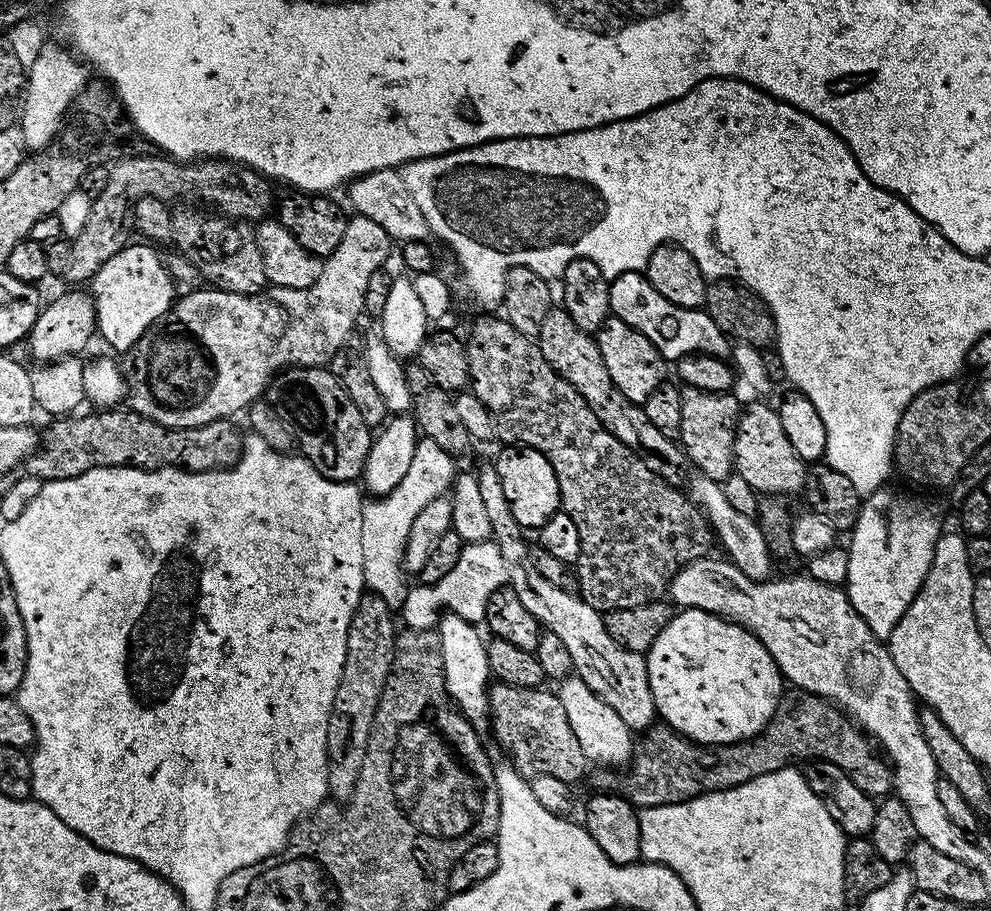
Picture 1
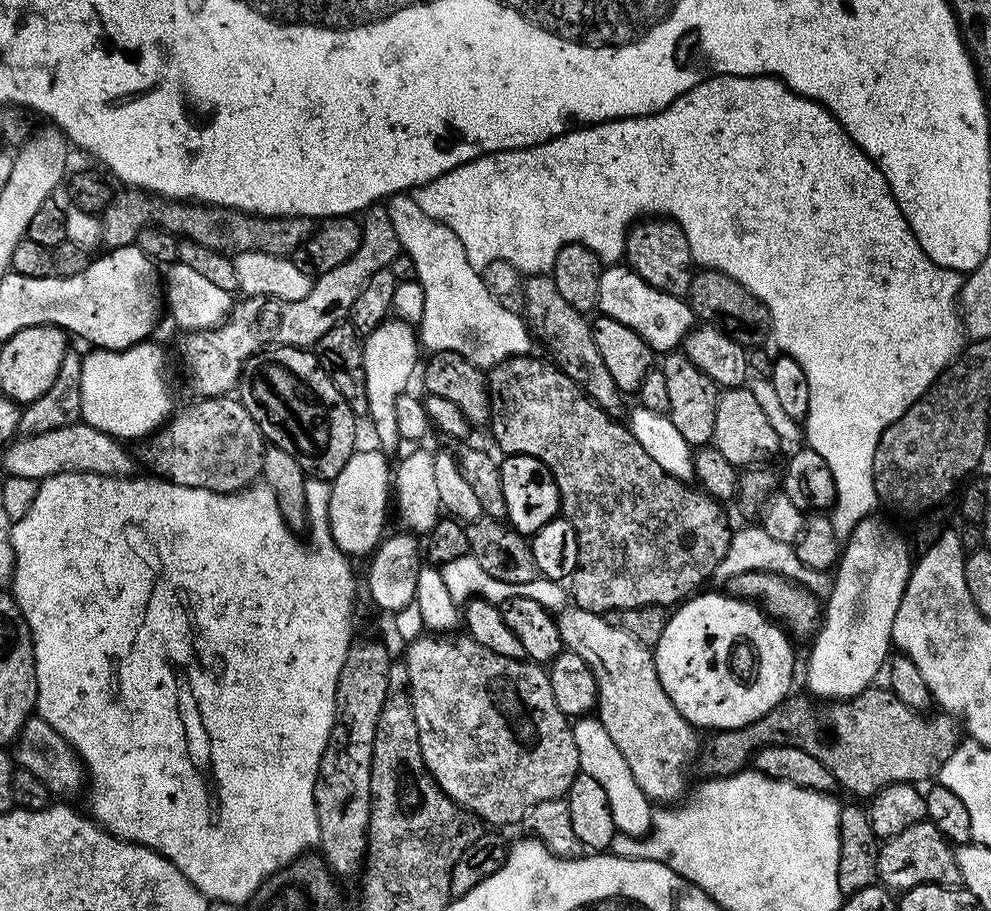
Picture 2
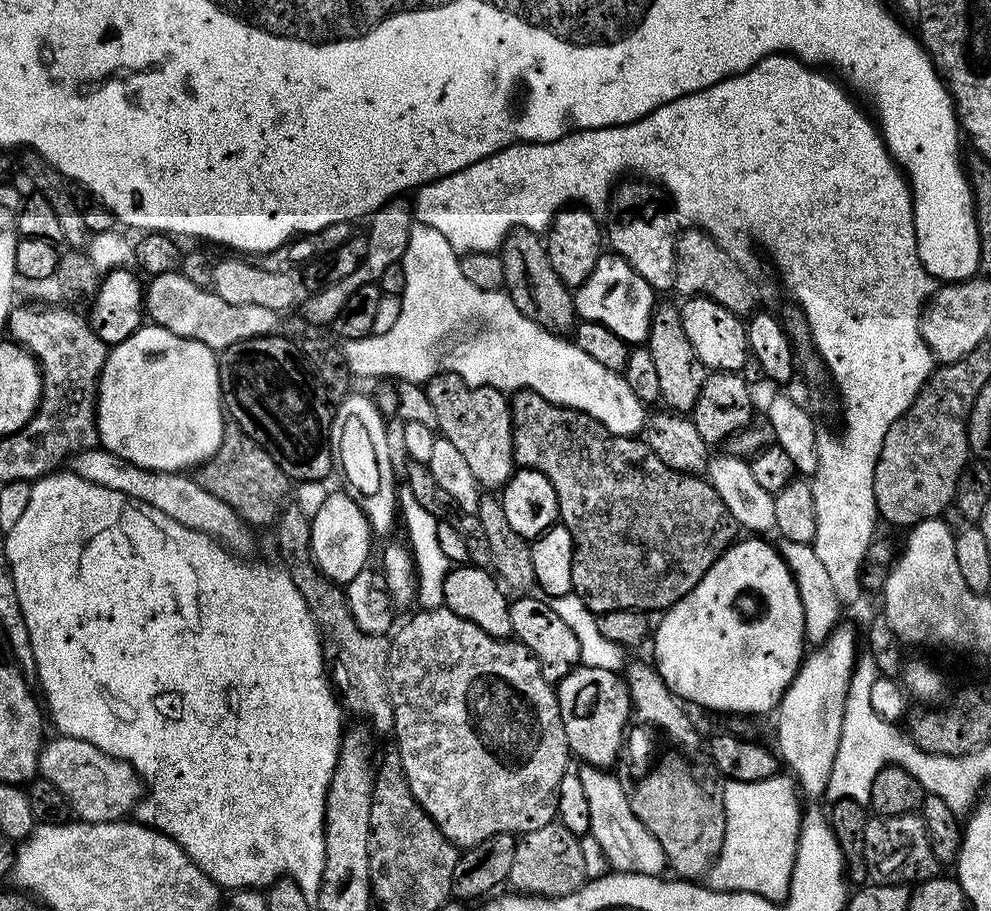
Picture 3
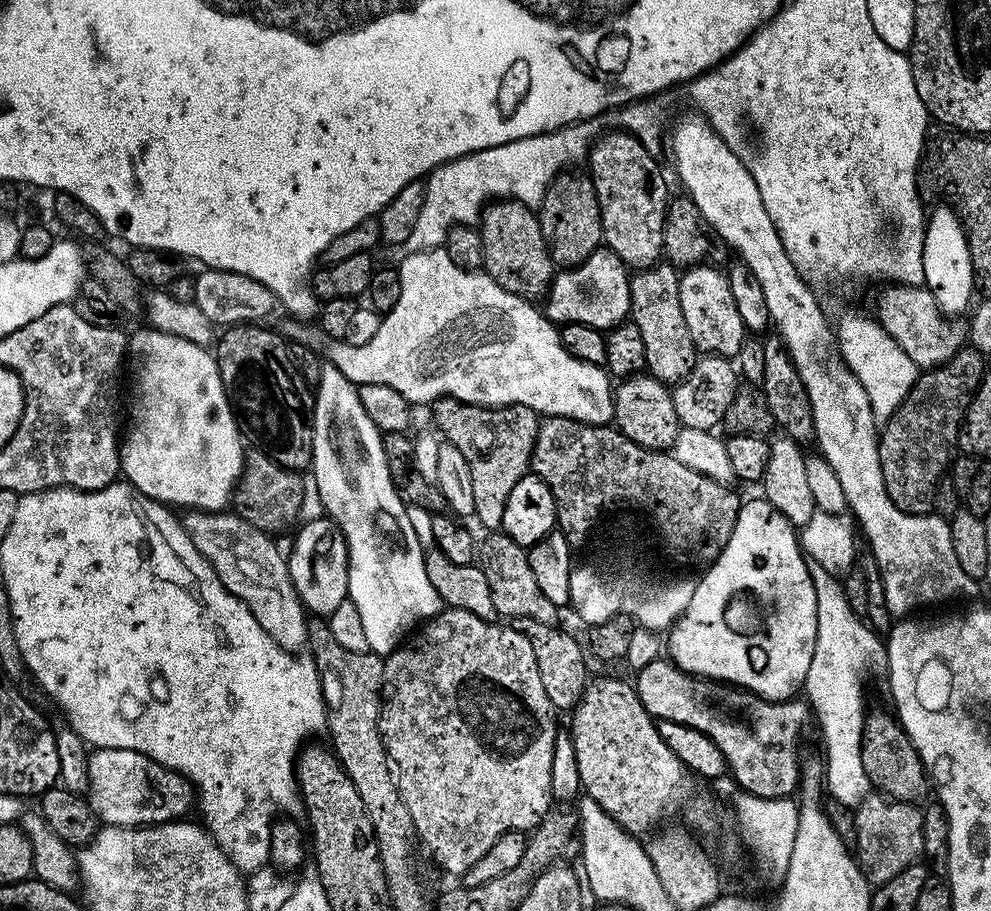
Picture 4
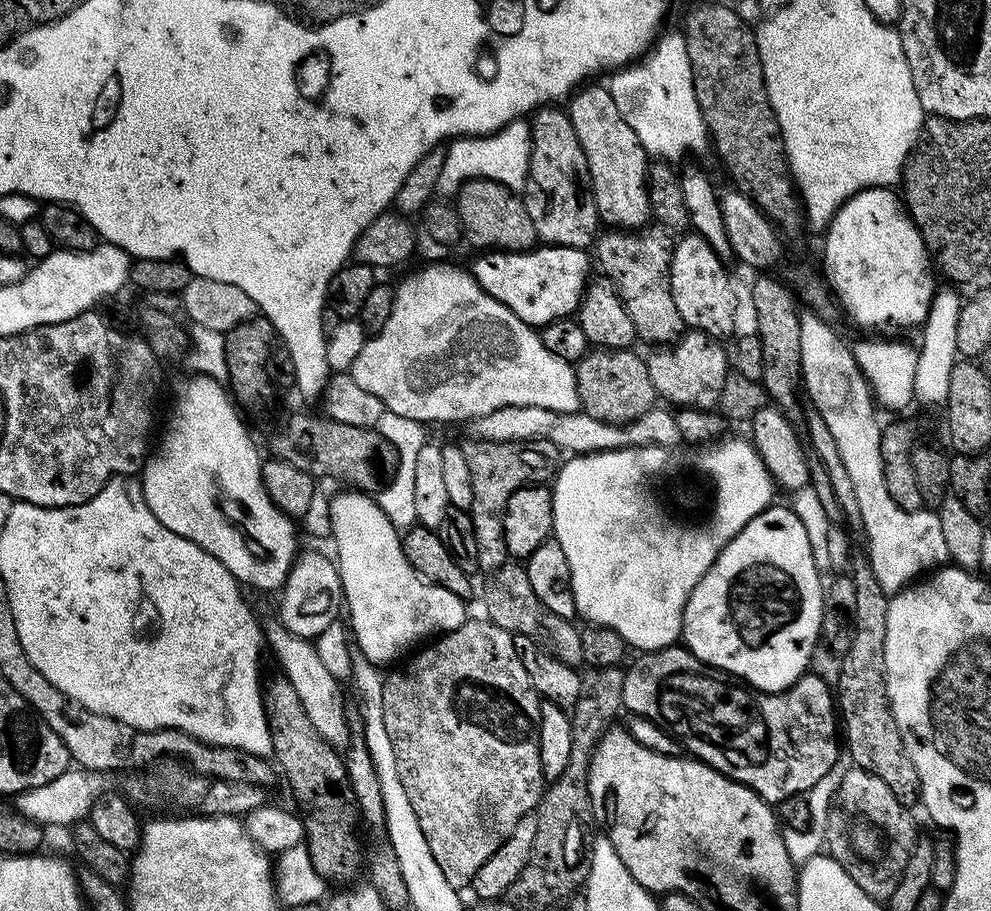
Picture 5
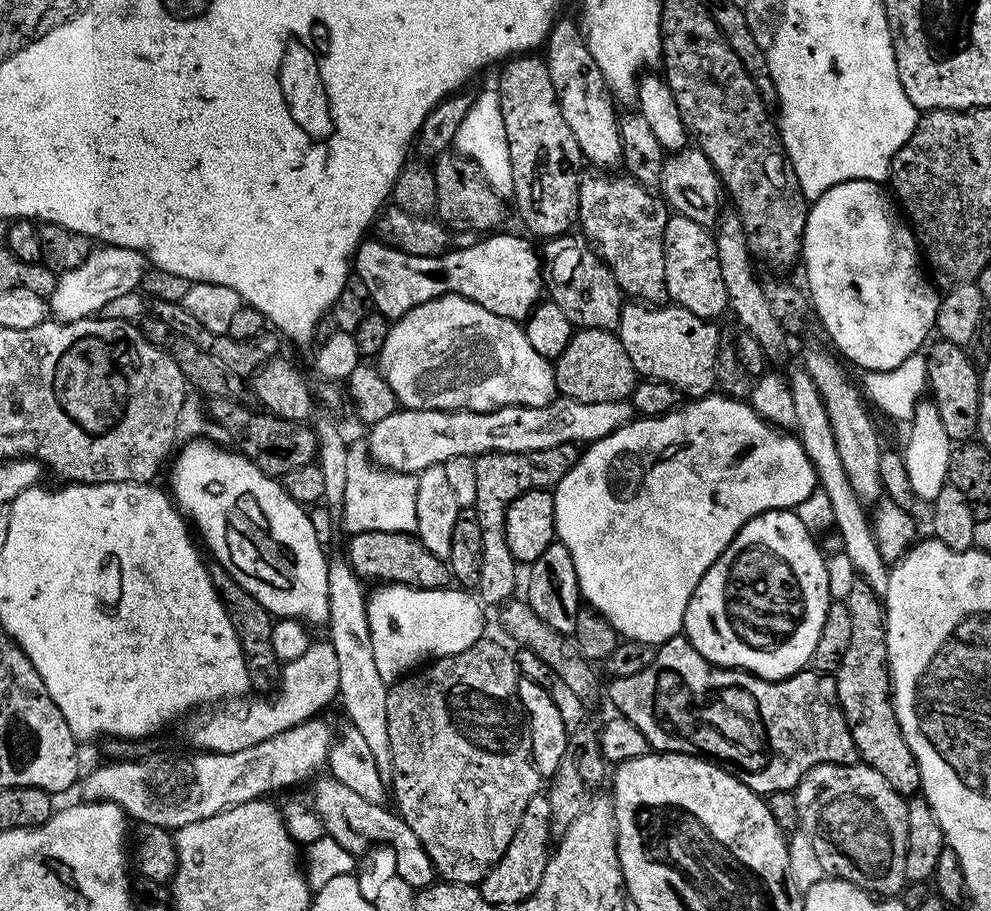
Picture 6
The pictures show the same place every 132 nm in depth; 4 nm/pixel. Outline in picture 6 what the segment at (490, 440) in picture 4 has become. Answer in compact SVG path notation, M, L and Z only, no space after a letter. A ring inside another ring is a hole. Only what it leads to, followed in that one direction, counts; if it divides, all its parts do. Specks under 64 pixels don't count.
M574 444L554 446L550 450L537 452L484 452L475 457L474 466L478 498L475 502L478 526L482 526L482 574L478 578L475 591L485 605L503 606L517 595L516 568L518 561L510 554L506 542L506 510L514 498L530 490L555 489L560 479L575 466L580 459L581 449Z

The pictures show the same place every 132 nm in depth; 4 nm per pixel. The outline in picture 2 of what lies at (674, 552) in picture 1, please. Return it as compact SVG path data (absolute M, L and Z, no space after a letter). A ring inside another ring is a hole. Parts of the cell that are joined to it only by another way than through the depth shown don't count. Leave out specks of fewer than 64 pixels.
M535 355L512 356L509 360L503 360L496 364L487 373L488 394L492 397L492 419L490 429L496 444L501 448L504 456L533 456L538 458L550 470L550 474L556 483L556 489L560 495L560 512L563 519L569 520L574 526L578 538L578 562L576 570L570 577L570 596L575 607L594 612L607 614L617 612L623 608L634 606L650 606L658 604L661 606L679 605L689 599L697 590L703 589L709 579L713 579L718 562L726 555L726 546L730 546L730 538L733 529L728 528L728 516L723 512L721 505L713 500L711 496L704 495L703 491L697 490L691 483L679 480L670 475L642 446L633 438L623 423L615 424L613 417L605 412L603 408L592 403L587 396L565 372L560 371L555 364L547 359L535 360Z

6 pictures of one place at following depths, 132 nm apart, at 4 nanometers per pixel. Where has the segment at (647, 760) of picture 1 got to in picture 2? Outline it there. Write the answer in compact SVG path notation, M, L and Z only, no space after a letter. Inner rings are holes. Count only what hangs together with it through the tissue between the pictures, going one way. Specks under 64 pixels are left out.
M873 686L867 688L865 692L851 696L849 700L833 703L826 707L828 709L821 716L812 709L811 699L808 701L789 698L774 710L770 710L770 714L758 718L745 728L731 728L729 732L716 732L713 735L712 748L705 747L699 753L698 768L700 764L701 777L733 776L735 772L745 771L749 767L756 752L773 744L785 744L798 747L812 755L818 762L822 762L826 770L833 775L835 783L840 788L842 786L846 791L853 792L856 795L853 797L856 798L870 798L875 792L891 784L919 785L920 780L931 781L939 773L946 758L954 754L956 745L960 743L961 725L947 714L939 714L940 716L934 717L933 720L927 720L923 711L910 708L907 704L900 704L891 690L881 688Z

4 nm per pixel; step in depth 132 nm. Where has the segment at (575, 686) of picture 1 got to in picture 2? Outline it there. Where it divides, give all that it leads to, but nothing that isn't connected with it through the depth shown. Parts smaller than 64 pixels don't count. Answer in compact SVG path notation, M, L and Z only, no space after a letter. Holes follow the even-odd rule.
M580 718L572 724L574 746L578 746L580 771L585 776L594 778L602 790L606 790L606 802L610 802L610 814L614 818L617 833L633 838L647 836L652 829L653 801L634 782L634 774L630 774L630 766L626 766L626 758L614 746L610 734L602 726L599 718Z

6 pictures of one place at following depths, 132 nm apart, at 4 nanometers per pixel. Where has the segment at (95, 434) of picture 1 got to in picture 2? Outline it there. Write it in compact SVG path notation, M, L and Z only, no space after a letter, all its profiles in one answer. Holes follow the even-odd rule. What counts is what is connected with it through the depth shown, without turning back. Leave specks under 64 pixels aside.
M229 394L226 396L214 396L211 398L201 399L200 404L192 404L188 410L177 415L174 419L171 419L168 423L156 429L151 436L147 437L139 445L140 456L138 452L138 460L141 465L144 464L149 468L151 475L156 478L163 478L168 480L171 484L177 484L178 486L186 486L187 488L201 488L202 490L210 490L211 492L242 492L251 489L253 485L261 479L264 470L264 450L266 447L266 441L263 434L258 430L258 426L254 422L254 418L250 418L250 410L246 410L246 406L235 395Z

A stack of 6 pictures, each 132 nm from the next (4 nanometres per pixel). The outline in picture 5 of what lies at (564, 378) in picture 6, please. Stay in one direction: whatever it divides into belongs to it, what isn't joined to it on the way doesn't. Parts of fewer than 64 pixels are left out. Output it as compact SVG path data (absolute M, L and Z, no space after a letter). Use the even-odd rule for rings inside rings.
M596 348L585 352L581 360L575 361L576 389L580 399L580 408L587 416L598 418L607 424L628 424L634 418L646 414L657 403L658 397L654 390L654 382L650 382L648 366L643 355L635 356L632 350L613 350Z

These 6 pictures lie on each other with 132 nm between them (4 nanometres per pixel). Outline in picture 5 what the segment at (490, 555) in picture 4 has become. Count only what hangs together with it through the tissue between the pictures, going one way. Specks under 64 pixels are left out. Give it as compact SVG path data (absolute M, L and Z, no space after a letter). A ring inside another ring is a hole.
M520 562L503 564L498 571L487 577L488 585L484 588L484 608L487 619L502 626L502 630L511 632L513 637L525 636L537 644L551 650L562 662L571 668L579 669L584 664L582 654L581 629L566 618L558 618L538 599L538 594L530 587L527 567Z

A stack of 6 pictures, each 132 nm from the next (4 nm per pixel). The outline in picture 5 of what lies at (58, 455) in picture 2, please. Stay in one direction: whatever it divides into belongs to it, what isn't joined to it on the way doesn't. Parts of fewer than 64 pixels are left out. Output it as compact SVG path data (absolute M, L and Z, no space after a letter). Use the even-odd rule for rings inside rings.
M276 618L263 625L262 636L267 647L268 644L272 647L272 652L280 663L279 671L290 682L290 686L294 686L294 691L302 701L310 722L314 722L318 734L322 734L322 738L326 738L332 748L347 749L350 739L348 740L348 716L344 713L344 696L340 693L342 684L334 678L334 674L330 674L330 670L326 670L326 666L322 666L322 658L318 658L315 643L290 634L290 630L286 630L286 626Z

